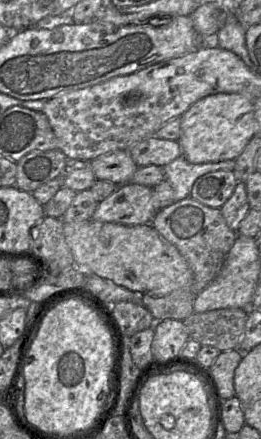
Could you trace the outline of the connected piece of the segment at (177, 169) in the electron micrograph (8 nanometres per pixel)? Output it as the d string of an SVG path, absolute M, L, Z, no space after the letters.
M180 156L165 165L165 179L174 190L174 202L190 197L194 182L201 176L218 170L233 171L235 160L193 164Z

